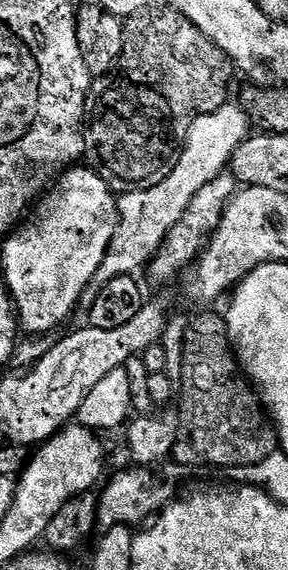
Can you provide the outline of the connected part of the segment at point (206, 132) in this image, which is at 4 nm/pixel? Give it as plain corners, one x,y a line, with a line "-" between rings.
230,102
211,114
197,116
195,122
191,122
191,126
187,130
185,145
181,148
181,157
177,159
177,164
171,170
171,174
167,174
167,178
163,178
163,182
159,182
159,186
151,186
142,192
123,192
117,196
117,229
107,246
107,254
103,258
99,270
93,275
92,287
99,289
115,278
133,276
140,268
142,271
152,260
154,254
161,249
162,242
175,226
175,222
179,222
179,218
183,218
183,214
191,206
195,194
199,194
199,190
203,186
210,184
213,179
222,175
230,167
235,150
242,142
249,139
250,135
249,116
240,103

